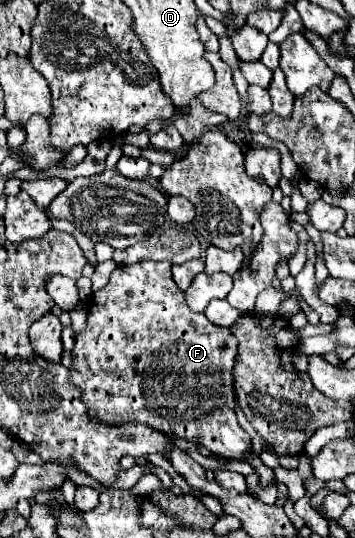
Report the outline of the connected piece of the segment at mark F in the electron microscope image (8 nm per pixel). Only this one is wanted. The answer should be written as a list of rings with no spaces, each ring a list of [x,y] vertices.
[[[141,261],[135,265],[119,265],[109,283],[95,291],[87,311],[87,327],[77,333],[71,351],[73,363],[69,379],[81,389],[87,415],[99,423],[143,423],[185,441],[197,443],[219,457],[241,459],[251,451],[249,435],[239,427],[233,403],[233,365],[237,343],[231,329],[213,325],[203,313],[187,307],[185,295],[173,281],[171,263]]]

